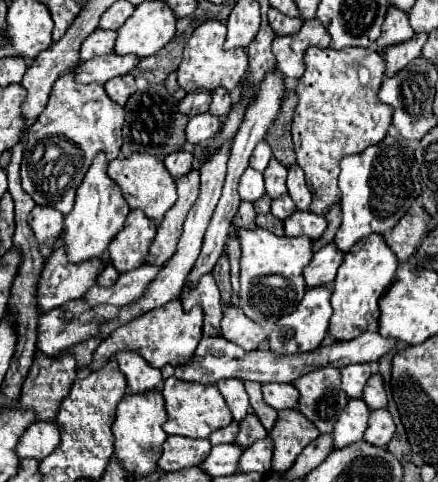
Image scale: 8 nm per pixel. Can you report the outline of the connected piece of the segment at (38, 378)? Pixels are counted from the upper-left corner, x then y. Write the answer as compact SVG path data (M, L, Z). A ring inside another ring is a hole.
M36 352L34 364L28 378L22 384L20 406L24 410L34 410L38 418L34 422L48 422L56 418L62 398L68 394L72 382L76 380L76 368L72 356L44 356Z

